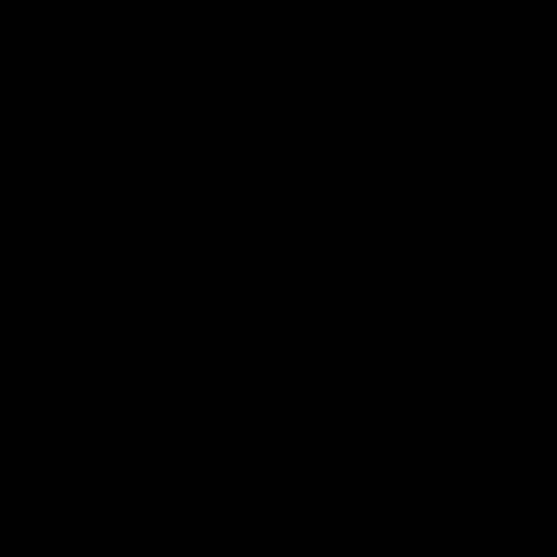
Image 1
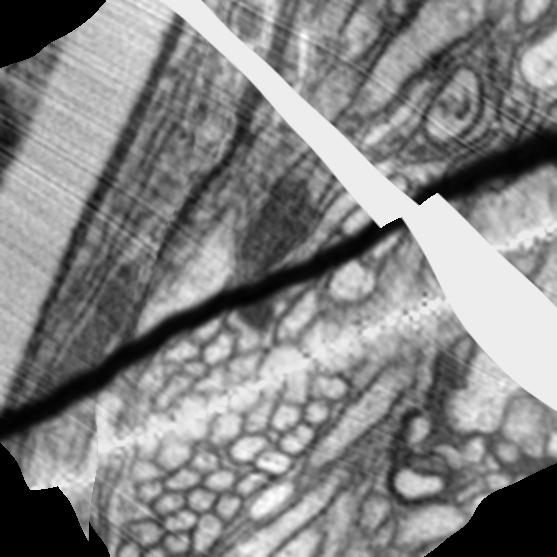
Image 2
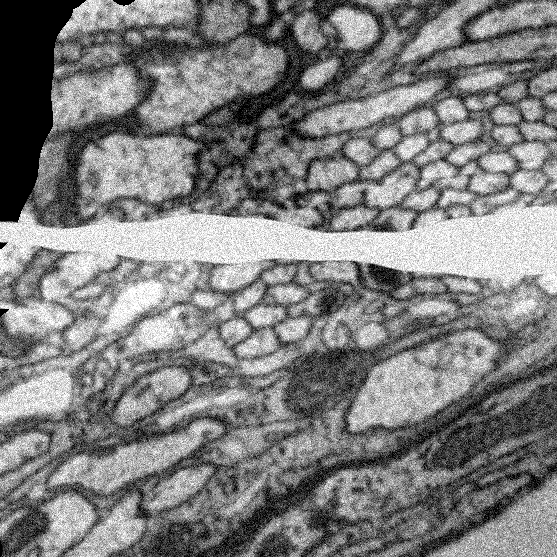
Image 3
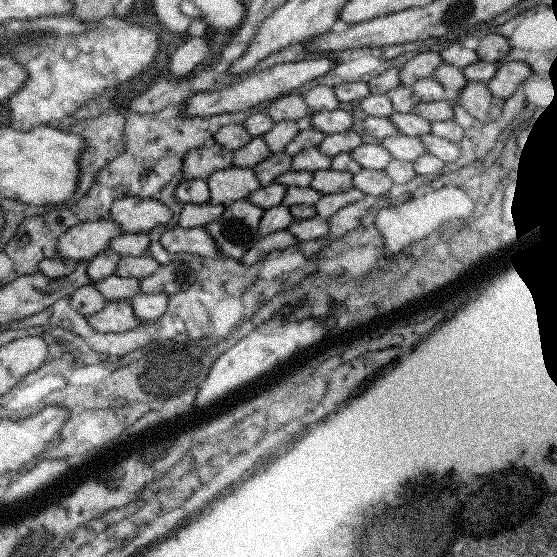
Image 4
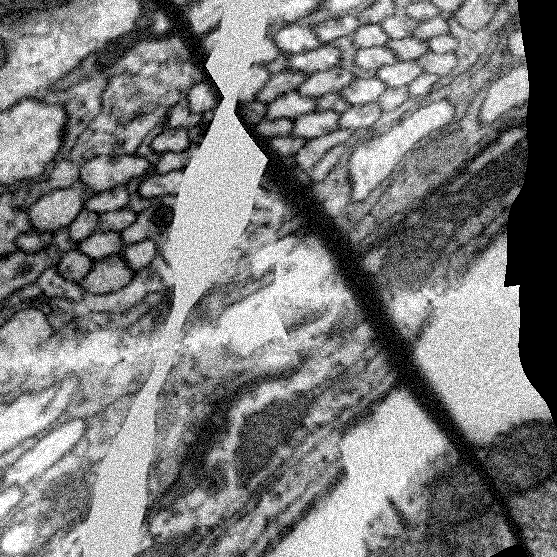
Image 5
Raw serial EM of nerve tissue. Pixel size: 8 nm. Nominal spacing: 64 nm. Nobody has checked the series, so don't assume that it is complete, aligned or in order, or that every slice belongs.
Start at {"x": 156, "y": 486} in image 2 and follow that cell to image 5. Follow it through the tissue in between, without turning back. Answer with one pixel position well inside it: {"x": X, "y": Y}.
{"x": 442, "y": 44}

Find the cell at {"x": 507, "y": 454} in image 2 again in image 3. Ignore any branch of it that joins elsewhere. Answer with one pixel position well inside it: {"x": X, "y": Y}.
{"x": 262, "y": 9}

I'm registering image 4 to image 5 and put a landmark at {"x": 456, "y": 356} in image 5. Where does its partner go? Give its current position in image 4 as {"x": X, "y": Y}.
{"x": 458, "y": 376}

